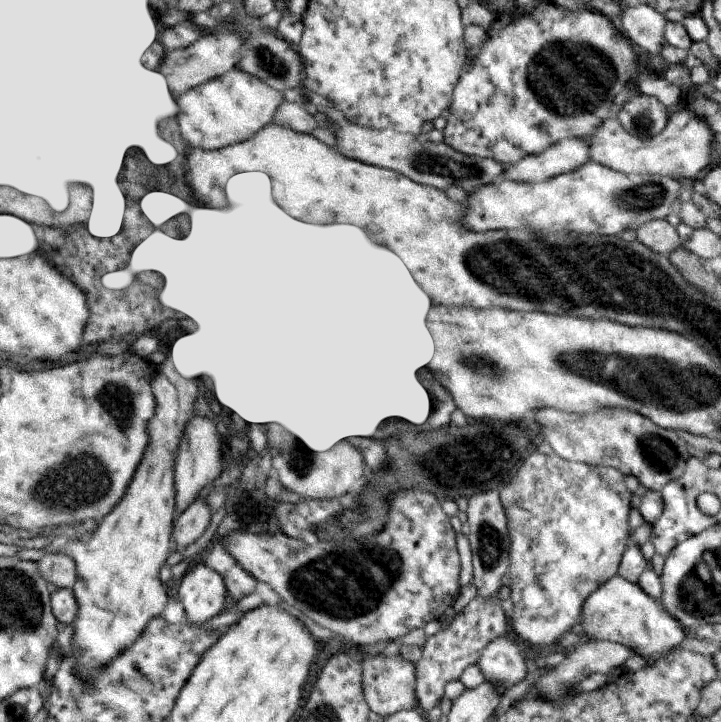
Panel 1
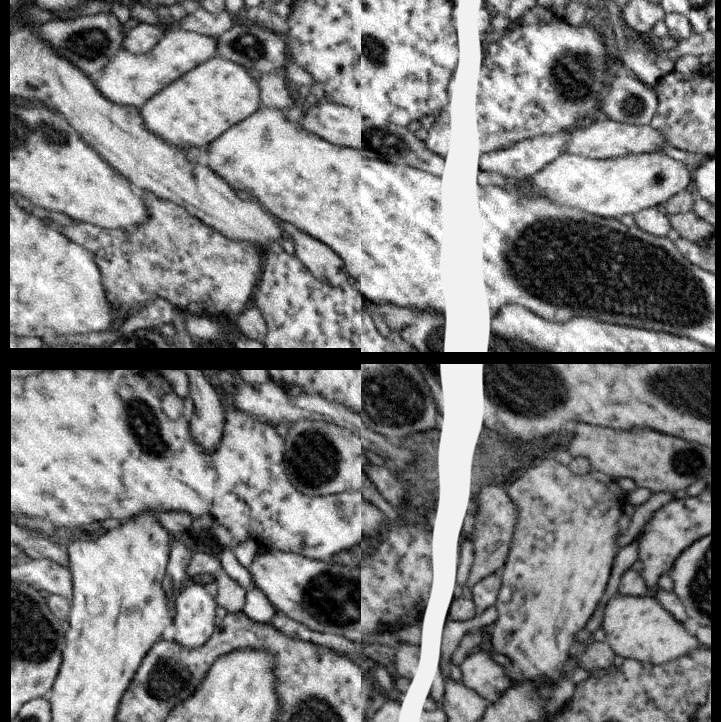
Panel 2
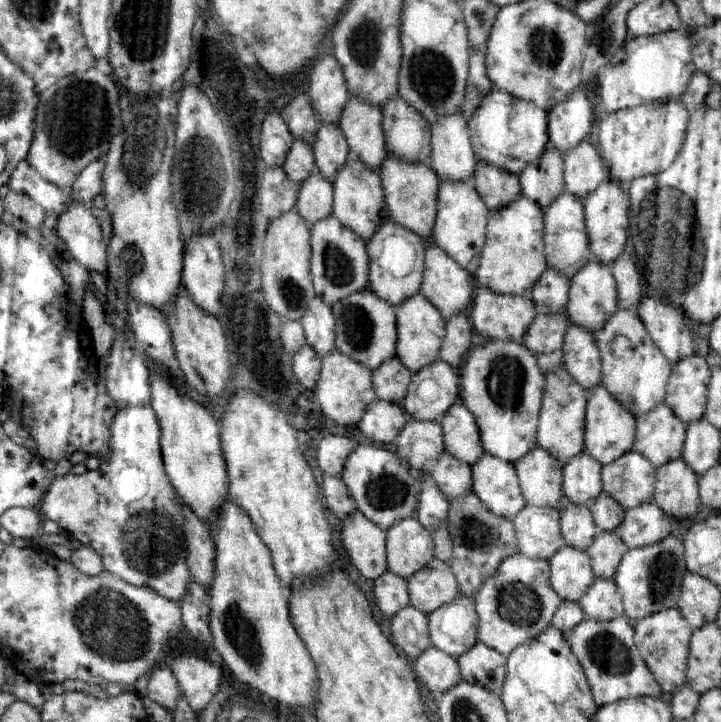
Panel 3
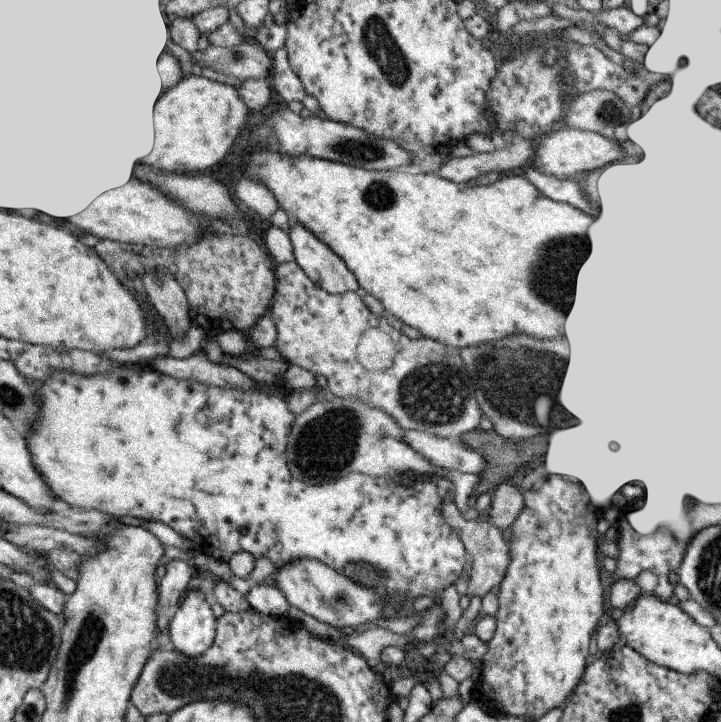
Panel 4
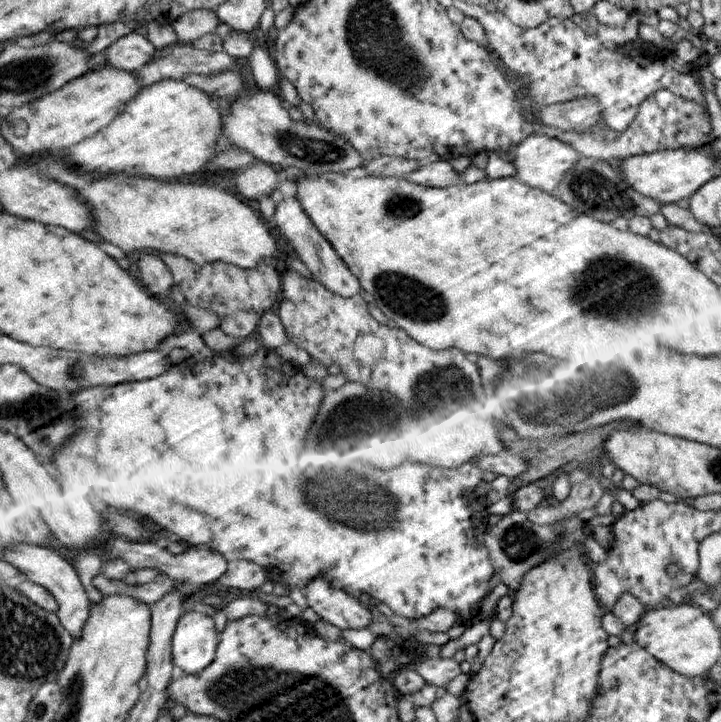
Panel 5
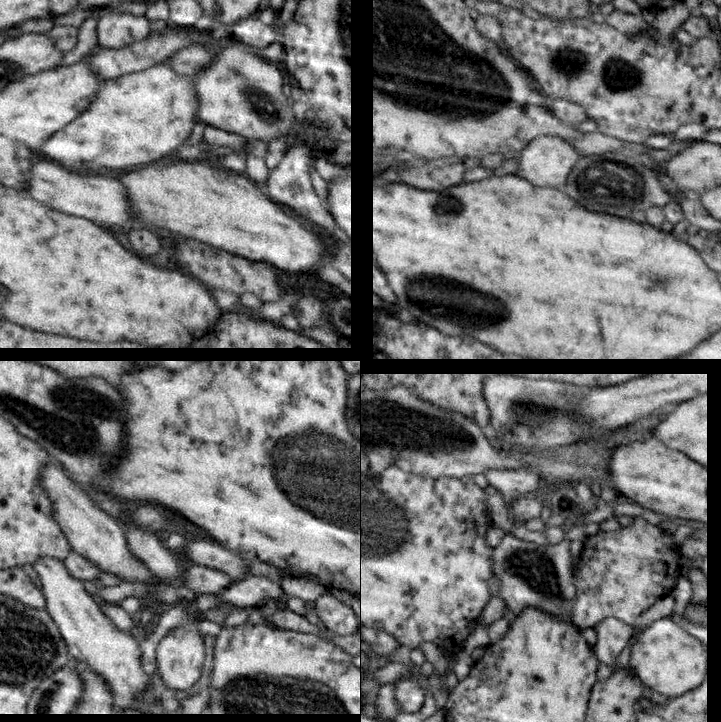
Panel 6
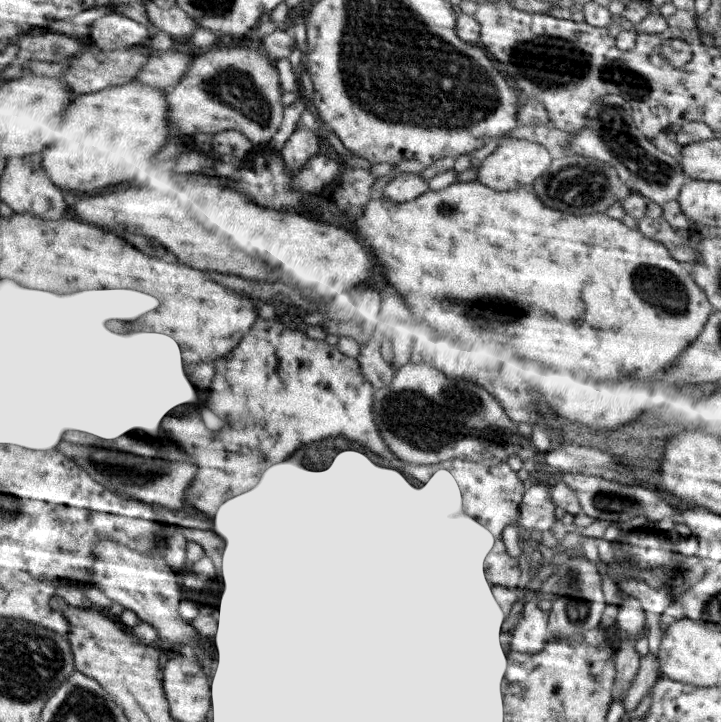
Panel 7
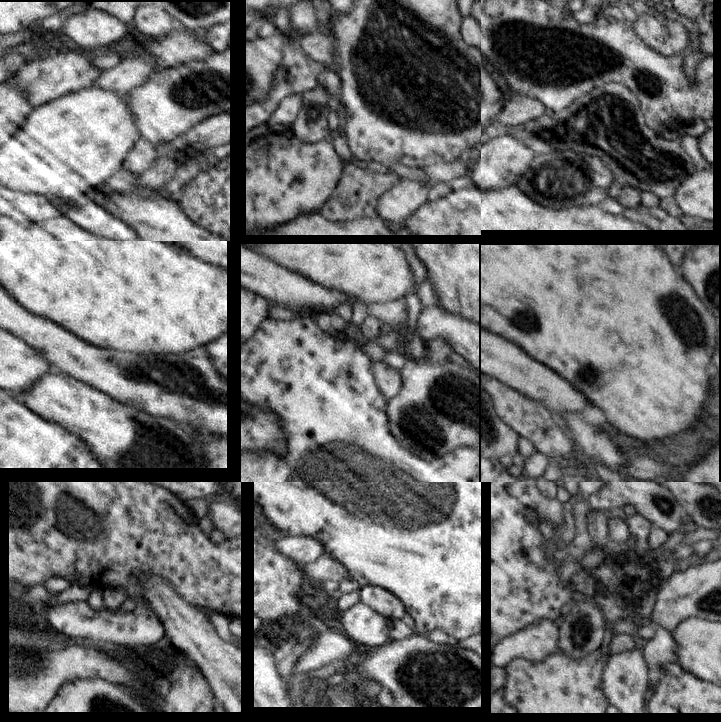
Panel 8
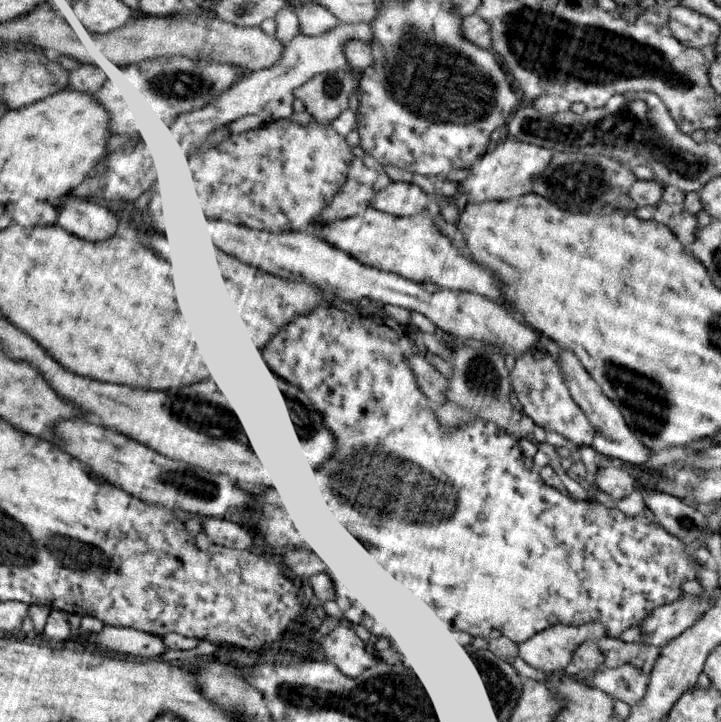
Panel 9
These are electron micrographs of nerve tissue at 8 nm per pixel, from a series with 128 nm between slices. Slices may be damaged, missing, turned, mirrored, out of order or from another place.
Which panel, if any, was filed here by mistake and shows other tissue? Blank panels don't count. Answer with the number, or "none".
3

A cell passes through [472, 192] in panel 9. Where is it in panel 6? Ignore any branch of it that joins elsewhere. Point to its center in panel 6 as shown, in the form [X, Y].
[546, 163]

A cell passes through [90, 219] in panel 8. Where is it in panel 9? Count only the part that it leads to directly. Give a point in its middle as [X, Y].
[88, 220]

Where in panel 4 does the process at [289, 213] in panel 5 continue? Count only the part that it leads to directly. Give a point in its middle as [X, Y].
[325, 270]

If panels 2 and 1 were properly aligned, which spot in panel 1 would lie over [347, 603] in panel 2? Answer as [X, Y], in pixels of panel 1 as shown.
[348, 595]

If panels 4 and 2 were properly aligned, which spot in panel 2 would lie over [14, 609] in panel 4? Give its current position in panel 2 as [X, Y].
[18, 617]

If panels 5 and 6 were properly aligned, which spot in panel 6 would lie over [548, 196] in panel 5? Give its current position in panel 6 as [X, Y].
[566, 192]

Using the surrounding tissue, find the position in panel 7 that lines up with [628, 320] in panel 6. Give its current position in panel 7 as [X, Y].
[609, 319]

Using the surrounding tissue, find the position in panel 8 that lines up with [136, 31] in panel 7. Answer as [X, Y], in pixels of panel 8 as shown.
[132, 35]

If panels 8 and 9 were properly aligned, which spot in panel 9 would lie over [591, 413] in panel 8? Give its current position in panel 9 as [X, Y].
[608, 402]

